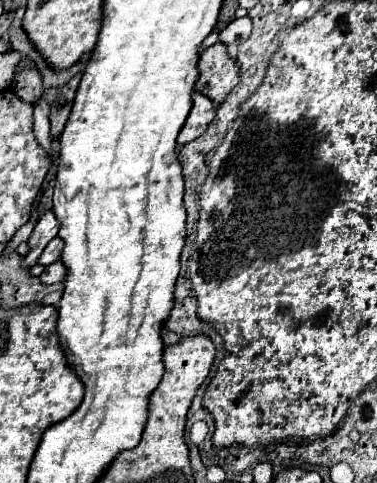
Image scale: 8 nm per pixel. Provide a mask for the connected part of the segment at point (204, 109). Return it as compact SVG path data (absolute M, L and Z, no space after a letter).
M194 92L192 100L194 100L194 106L192 106L192 110L190 110L180 134L178 134L178 144L180 146L198 138L206 130L206 126L214 120L214 114L216 114L214 102L210 102L210 98L206 98L204 94Z

